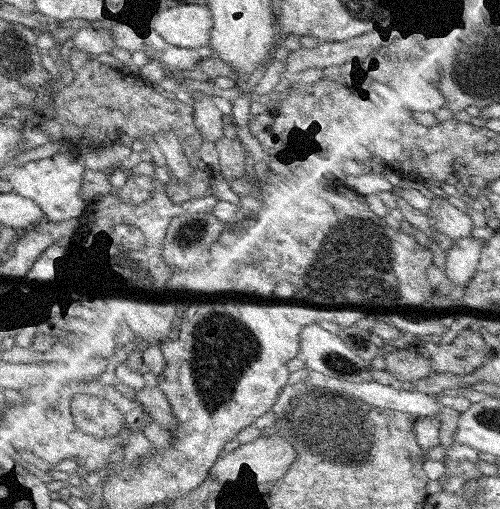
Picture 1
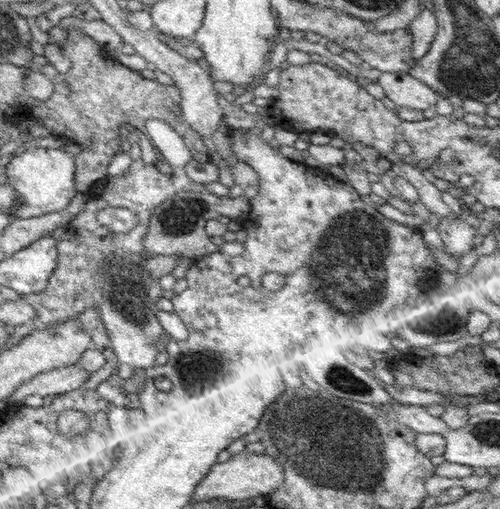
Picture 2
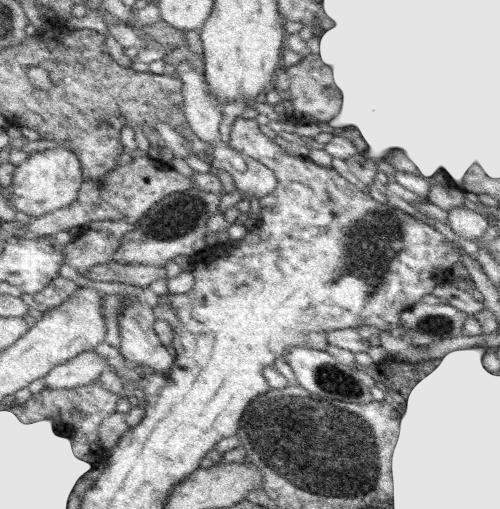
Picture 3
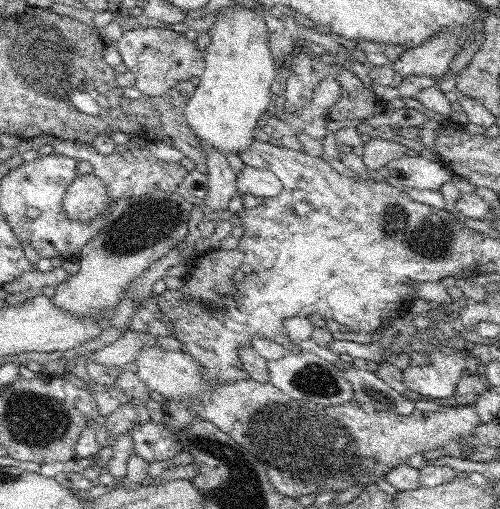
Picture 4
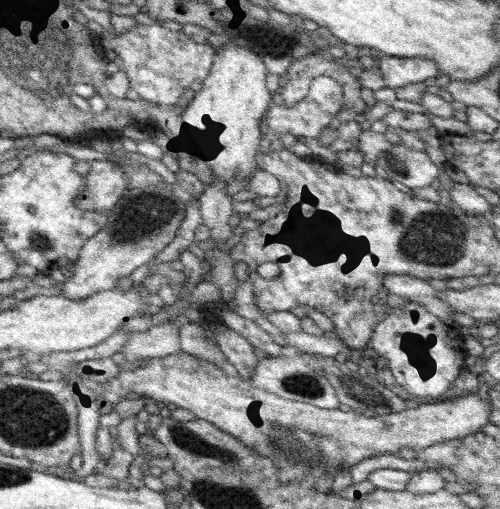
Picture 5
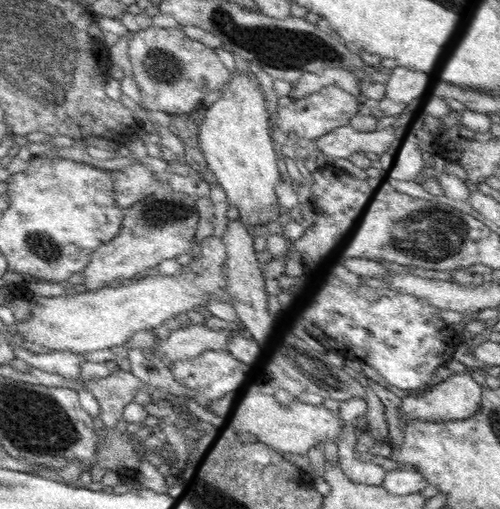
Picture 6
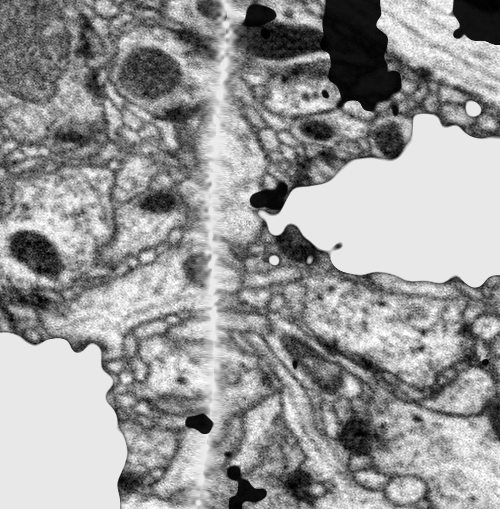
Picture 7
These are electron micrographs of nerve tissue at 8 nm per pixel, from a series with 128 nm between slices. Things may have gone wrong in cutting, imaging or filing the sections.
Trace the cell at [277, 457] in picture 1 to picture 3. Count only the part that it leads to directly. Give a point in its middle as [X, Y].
[225, 484]

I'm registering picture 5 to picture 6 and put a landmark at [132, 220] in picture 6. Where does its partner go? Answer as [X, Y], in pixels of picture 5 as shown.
[120, 213]

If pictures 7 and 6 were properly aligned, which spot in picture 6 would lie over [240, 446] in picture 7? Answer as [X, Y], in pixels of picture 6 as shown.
[230, 446]

